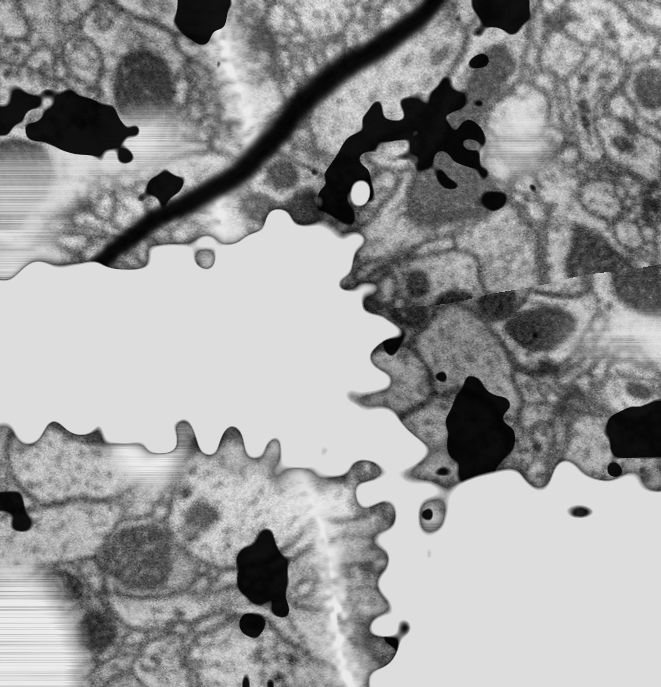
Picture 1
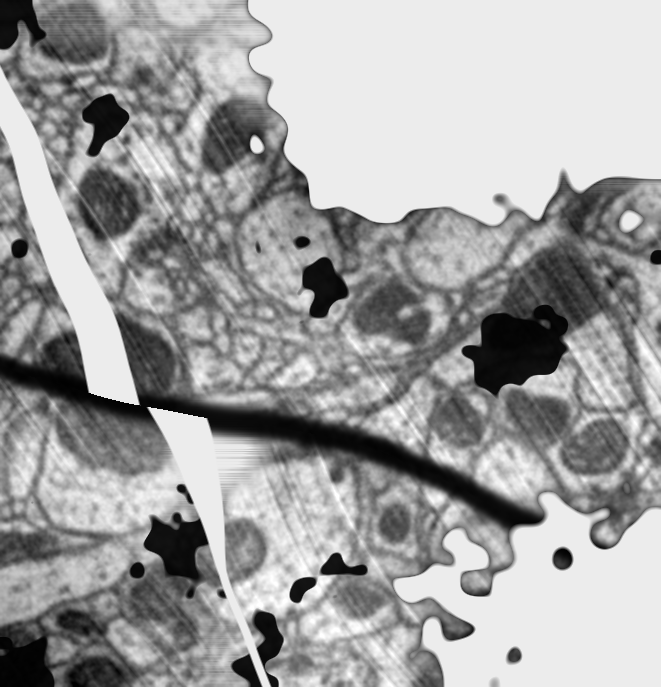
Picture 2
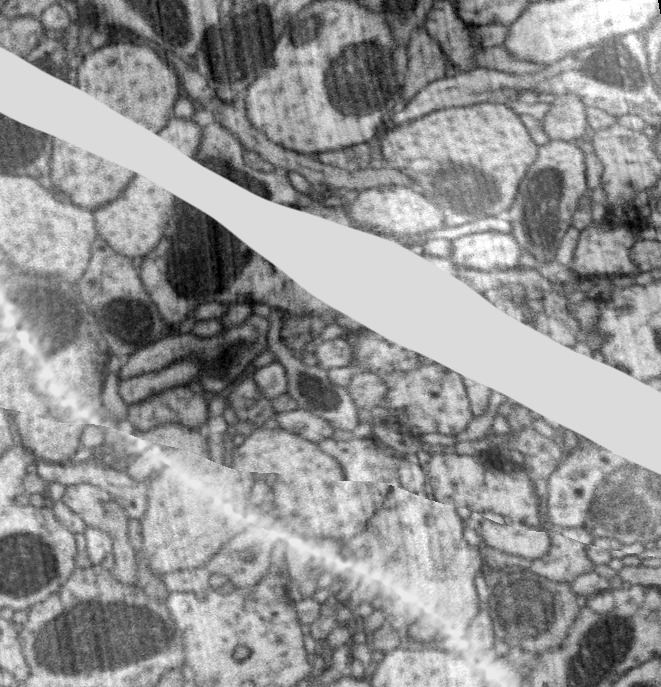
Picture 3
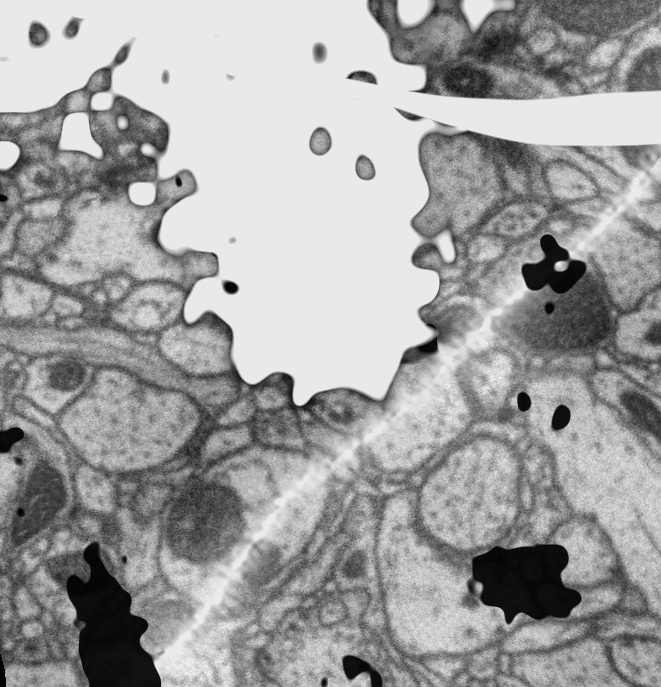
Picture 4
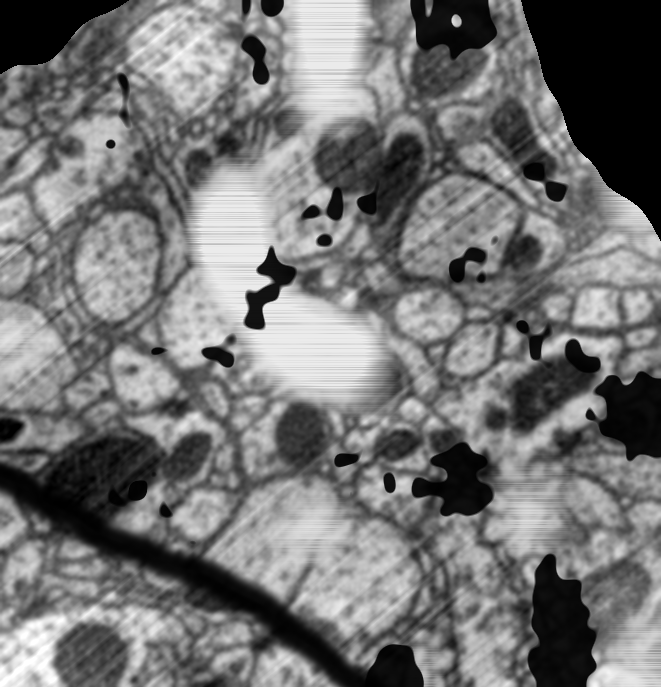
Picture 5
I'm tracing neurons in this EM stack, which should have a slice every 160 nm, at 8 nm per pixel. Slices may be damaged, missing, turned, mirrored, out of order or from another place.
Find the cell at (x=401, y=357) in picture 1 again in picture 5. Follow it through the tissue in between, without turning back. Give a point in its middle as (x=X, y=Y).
(x=196, y=319)

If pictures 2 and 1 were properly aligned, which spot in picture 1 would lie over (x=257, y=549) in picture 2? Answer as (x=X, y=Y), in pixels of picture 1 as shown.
(x=212, y=512)

